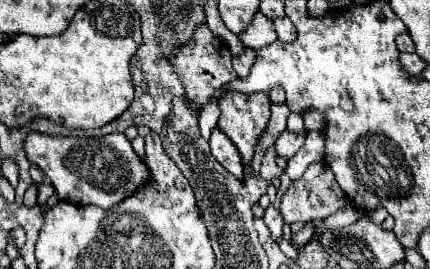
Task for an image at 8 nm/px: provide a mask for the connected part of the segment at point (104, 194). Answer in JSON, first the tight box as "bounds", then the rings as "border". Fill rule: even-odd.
{"bounds":[24,132,150,210],"border":[[[120,132],[102,138],[56,138],[46,134],[30,134],[24,150],[28,160],[52,180],[60,200],[76,206],[94,204],[108,210],[126,196],[132,196],[150,184],[148,166],[140,156],[136,156],[130,140]]]}

